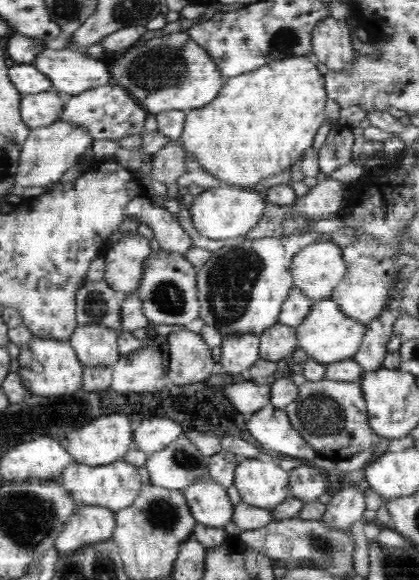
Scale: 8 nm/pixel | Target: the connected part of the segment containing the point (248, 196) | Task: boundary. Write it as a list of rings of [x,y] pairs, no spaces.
[[[220,185],[216,190],[206,190],[195,199],[191,209],[193,226],[200,235],[214,239],[214,241],[226,241],[234,237],[244,237],[259,227],[269,209],[269,198],[260,195],[258,191],[248,191],[243,188],[232,188]]]

